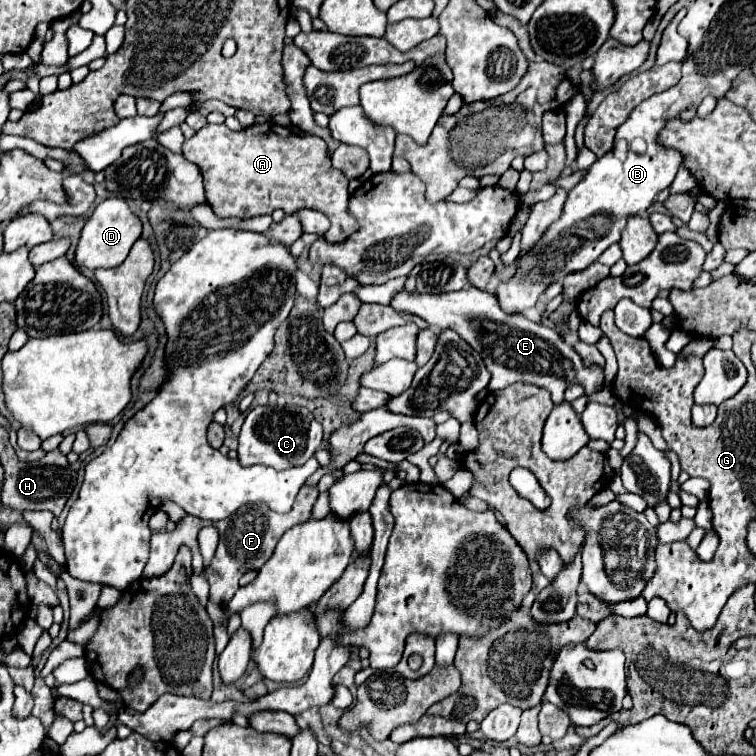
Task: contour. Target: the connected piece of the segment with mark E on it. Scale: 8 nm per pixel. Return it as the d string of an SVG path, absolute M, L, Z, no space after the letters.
M468 286L458 292L444 294L420 294L400 290L390 304L400 314L414 314L426 320L430 326L436 324L442 330L452 328L464 338L484 360L486 368L492 372L488 384L490 390L506 388L514 382L528 382L546 388L552 394L552 402L564 402L564 390L572 384L586 388L586 394L592 394L602 388L604 372L600 366L584 366L580 356L568 346L554 328L530 322L522 314L508 316L502 312L494 294Z

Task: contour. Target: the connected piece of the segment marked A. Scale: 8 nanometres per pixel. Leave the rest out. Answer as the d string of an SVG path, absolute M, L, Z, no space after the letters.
M274 122L254 124L232 132L226 124L208 124L184 142L184 158L196 164L204 176L206 204L218 218L248 220L282 208L294 214L300 208L324 212L332 226L324 238L344 242L360 226L348 212L348 178L336 170L326 154L326 142L316 136L298 136Z

